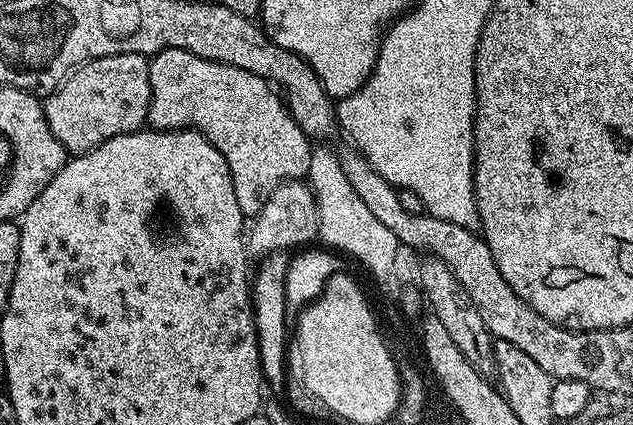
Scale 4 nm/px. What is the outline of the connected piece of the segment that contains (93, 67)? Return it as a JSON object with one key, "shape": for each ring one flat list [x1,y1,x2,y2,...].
{"shape":[[139,53,92,59,76,68,64,84,43,100,50,133,62,141,73,156,85,155,107,139,141,130,148,117,150,93,149,60]]}

